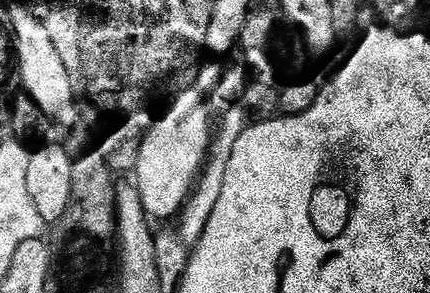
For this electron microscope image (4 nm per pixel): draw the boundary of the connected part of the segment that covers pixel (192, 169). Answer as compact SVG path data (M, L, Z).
M185 88L174 98L177 99L166 108L165 115L162 118L160 115L145 133L135 171L135 185L139 196L143 196L143 208L153 220L181 214L209 156L211 124L209 128L206 95L196 88Z

